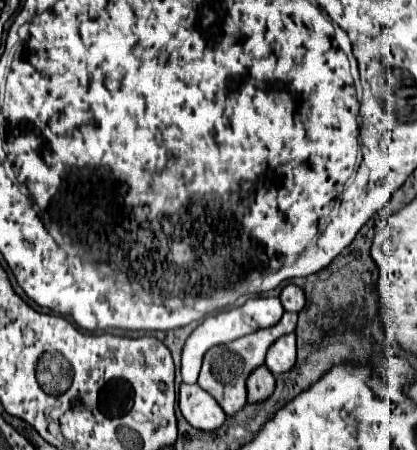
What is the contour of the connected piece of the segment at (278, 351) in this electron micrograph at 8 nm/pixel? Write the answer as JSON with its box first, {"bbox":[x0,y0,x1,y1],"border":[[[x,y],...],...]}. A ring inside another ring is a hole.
{"bbox":[266,335,296,373],"border":[[[284,335],[280,337],[266,353],[266,367],[272,373],[286,373],[294,367],[296,361],[296,335]]]}

